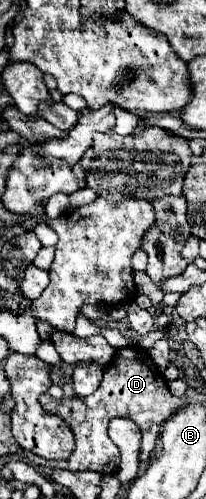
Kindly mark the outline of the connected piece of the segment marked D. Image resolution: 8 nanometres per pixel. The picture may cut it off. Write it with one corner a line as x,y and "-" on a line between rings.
125,347
115,353
113,361
115,363
109,363
105,371
101,387
89,397
63,397
61,401
57,401
49,393
43,393
43,405
49,405
49,411
59,409
61,419
67,421
67,425
71,425
75,433
73,457
69,457
67,461
57,461
55,465
53,463
49,465
49,461
43,461
43,465
55,467
55,469
67,469
67,471
97,471
105,475
115,475
119,469
119,449
109,439
107,425
111,417
123,417
123,415
127,419
133,419
143,433
141,461
150,459
163,421
167,421
167,417
171,417
171,413
183,407
187,401
181,397
173,397
169,393
163,375
157,371
147,351

